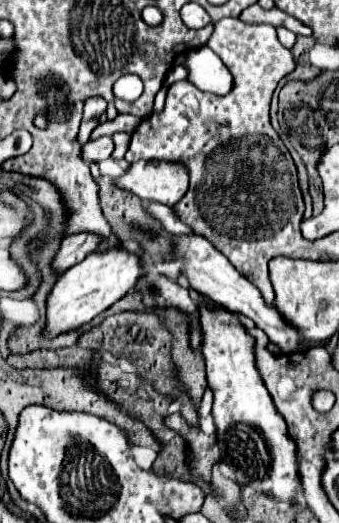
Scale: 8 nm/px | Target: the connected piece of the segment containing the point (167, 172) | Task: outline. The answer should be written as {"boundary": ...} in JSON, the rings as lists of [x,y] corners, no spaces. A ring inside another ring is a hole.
{"boundary":[[[138,161],[134,163],[126,175],[116,179],[116,185],[138,195],[140,199],[146,201],[156,201],[174,207],[176,201],[184,197],[188,191],[188,171],[184,169],[182,163],[168,163],[168,161]]]}

